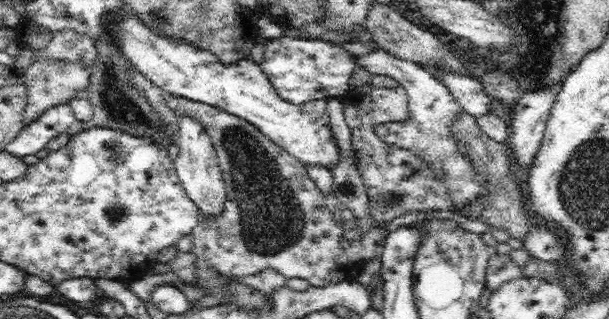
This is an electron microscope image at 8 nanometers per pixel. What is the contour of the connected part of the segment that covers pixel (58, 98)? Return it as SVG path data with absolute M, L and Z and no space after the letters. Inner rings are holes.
M42 56L26 69L19 71L27 86L27 105L24 112L23 127L38 120L51 106L62 105L76 95L84 93L90 85L89 68L82 63L66 63L56 59L42 59Z

